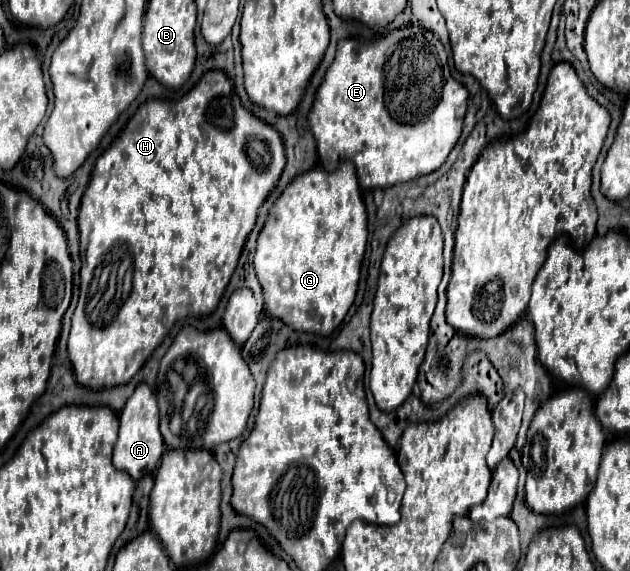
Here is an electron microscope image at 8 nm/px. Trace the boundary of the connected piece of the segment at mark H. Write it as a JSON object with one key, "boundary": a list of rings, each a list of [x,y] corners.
{"boundary":[[[222,70],[206,72],[194,90],[172,106],[162,108],[158,100],[148,100],[138,108],[118,140],[98,158],[78,212],[82,282],[68,338],[78,384],[90,390],[126,384],[178,318],[210,316],[216,310],[258,210],[284,166],[280,134],[240,104]]]}

